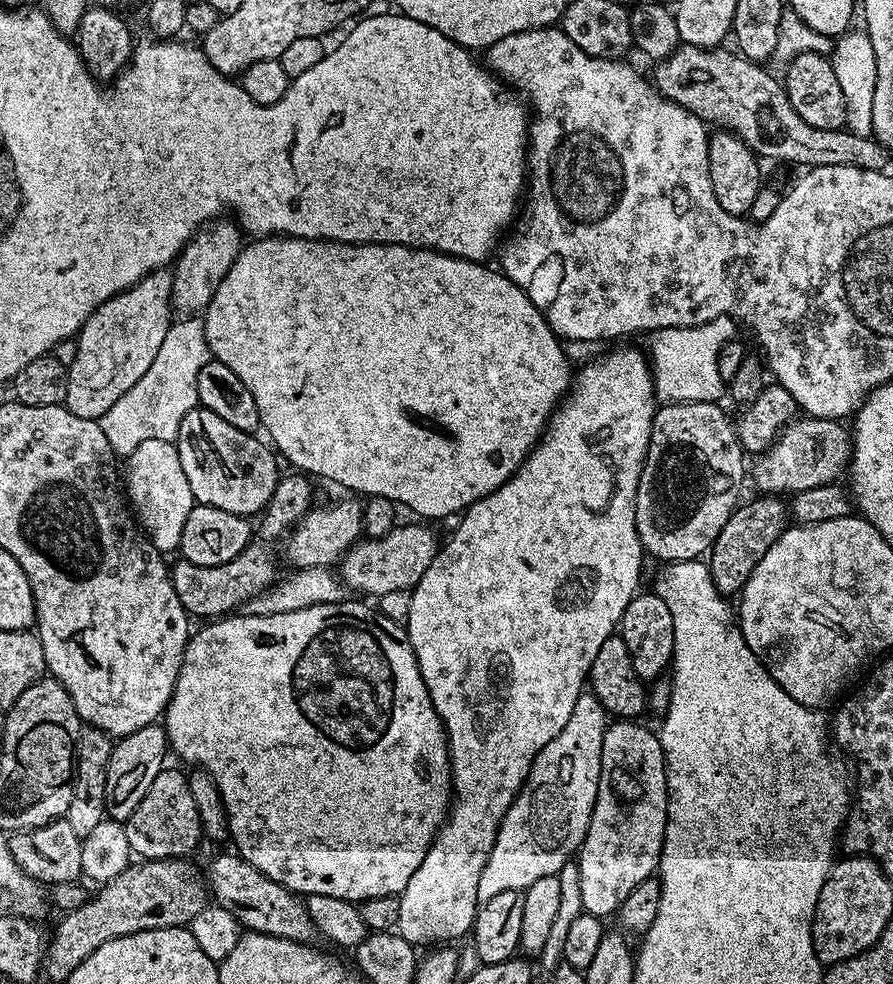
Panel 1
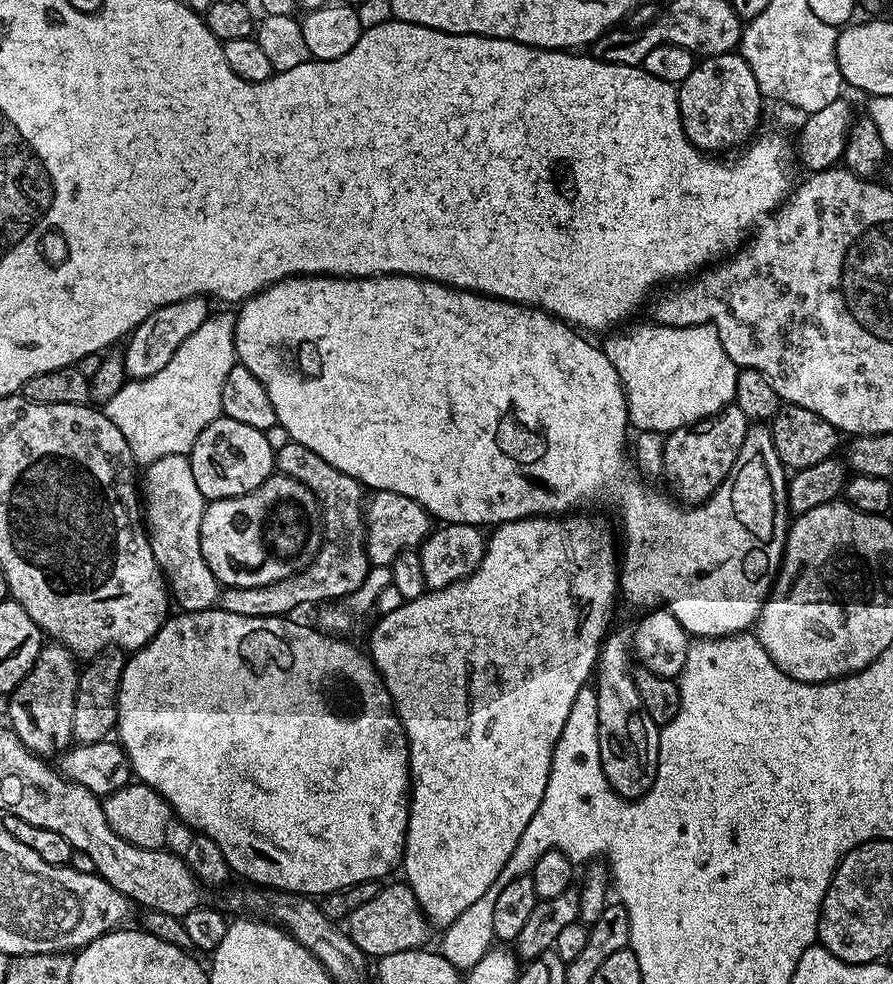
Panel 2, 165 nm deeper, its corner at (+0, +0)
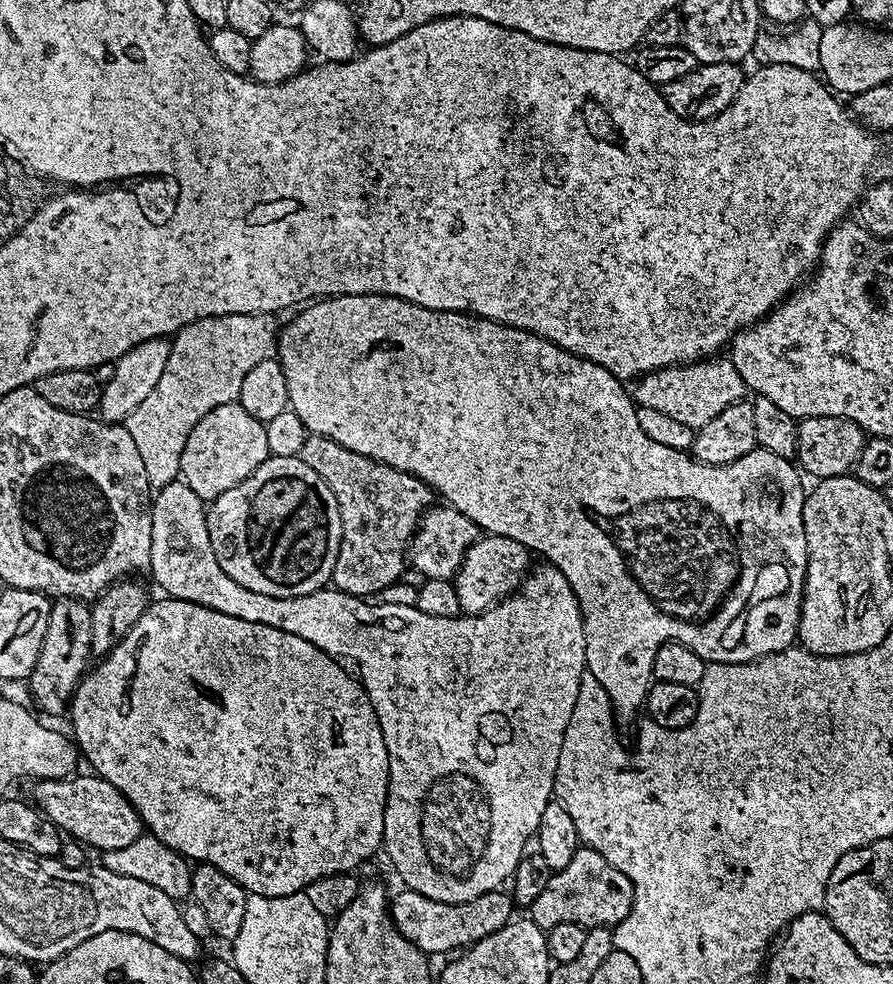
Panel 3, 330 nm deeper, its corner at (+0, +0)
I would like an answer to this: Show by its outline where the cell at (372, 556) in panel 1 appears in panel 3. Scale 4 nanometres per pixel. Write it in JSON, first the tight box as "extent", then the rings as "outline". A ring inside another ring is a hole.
{"extent":[454,535,529,616],"outline":[[[481,535],[480,539],[474,542],[474,546],[470,546],[454,577],[463,615],[480,616],[488,608],[493,608],[495,604],[513,595],[524,583],[524,577],[529,575],[528,559],[529,550],[522,546],[522,542],[514,542],[514,538],[505,536]]]}

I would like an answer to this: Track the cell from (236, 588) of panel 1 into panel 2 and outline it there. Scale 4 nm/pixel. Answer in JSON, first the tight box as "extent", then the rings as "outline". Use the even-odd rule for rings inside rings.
{"extent":[218,442,370,618],"outline":[[[291,442],[274,453],[274,468],[279,475],[302,482],[302,486],[306,486],[320,502],[320,522],[327,529],[326,542],[321,543],[319,554],[303,572],[282,582],[245,588],[225,587],[220,593],[218,607],[246,618],[287,617],[303,604],[324,606],[329,602],[343,601],[352,591],[362,586],[370,567],[364,522],[364,485],[350,478],[350,474],[334,470],[334,466],[330,466],[330,462],[325,462],[323,458],[318,458],[314,450],[306,450],[306,446]],[[328,528],[332,529],[328,532]]]}

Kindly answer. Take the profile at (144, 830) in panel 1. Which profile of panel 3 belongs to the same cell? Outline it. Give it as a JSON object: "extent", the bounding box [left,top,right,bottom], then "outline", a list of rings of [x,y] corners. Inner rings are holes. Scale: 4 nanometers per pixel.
{"extent":[31,774,145,854],"outline":[[[73,774],[65,780],[37,780],[31,786],[31,803],[35,804],[50,822],[54,822],[61,833],[67,834],[71,839],[80,841],[81,844],[89,849],[97,848],[100,854],[112,850],[119,850],[128,846],[130,842],[141,836],[145,831],[145,826],[140,820],[139,812],[136,812],[132,804],[125,798],[121,792],[110,782],[106,782],[104,777],[95,774],[80,776]]]}

